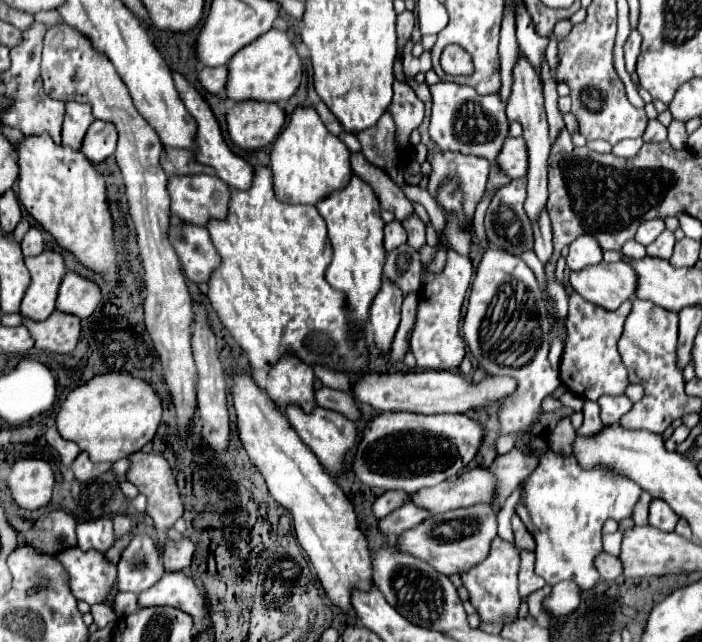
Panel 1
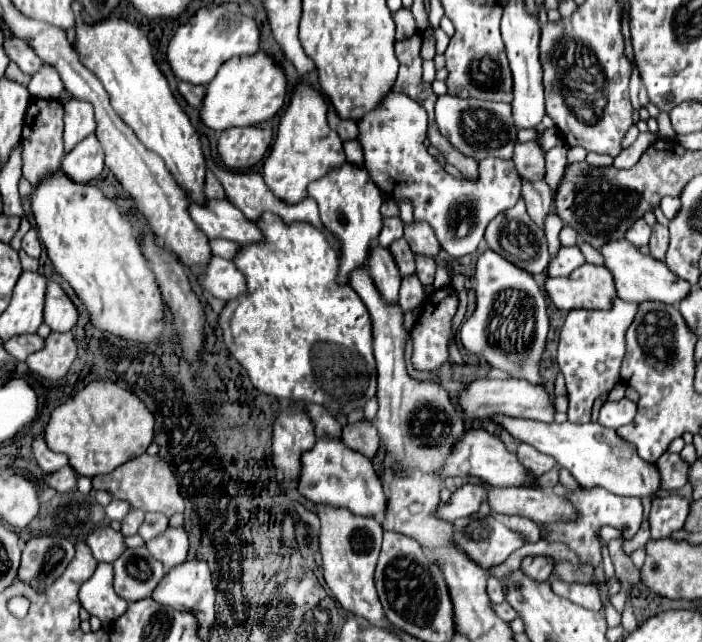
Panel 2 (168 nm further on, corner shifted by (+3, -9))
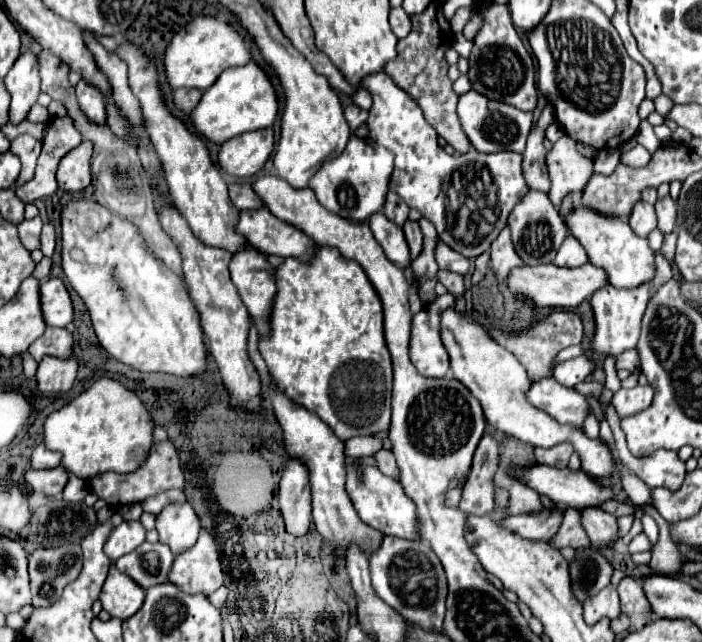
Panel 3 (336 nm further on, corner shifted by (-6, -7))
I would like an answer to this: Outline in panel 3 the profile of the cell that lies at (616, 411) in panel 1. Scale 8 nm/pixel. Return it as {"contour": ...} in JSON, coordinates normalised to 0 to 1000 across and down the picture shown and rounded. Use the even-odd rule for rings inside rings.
{"contour":[[[906,601],[900,607],[883,607],[872,620],[872,632],[883,654],[917,642],[929,629],[929,604],[926,601]]]}

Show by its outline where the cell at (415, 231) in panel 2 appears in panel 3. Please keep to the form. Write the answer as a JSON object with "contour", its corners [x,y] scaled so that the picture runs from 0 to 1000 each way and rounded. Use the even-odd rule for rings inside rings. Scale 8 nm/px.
{"contour":[[[630,374],[621,377],[618,399],[621,399],[621,408],[624,408],[627,417],[635,417],[635,421],[644,421],[644,424],[652,424],[652,427],[664,427],[667,417],[670,417],[667,402],[661,402],[658,396],[638,386]]]}

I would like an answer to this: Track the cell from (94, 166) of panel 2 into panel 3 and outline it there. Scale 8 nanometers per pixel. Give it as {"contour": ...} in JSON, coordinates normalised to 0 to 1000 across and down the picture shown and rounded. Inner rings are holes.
{"contour":[[[120,218],[111,231],[97,237],[97,243],[88,246],[88,255],[83,259],[83,290],[94,299],[117,299],[131,283],[128,268],[128,246],[134,237],[134,224],[128,218]]]}

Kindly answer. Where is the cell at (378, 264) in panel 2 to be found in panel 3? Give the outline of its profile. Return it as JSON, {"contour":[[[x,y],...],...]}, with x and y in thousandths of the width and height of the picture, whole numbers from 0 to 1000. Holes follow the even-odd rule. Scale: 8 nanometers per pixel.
{"contour":[[[533,336],[533,343],[524,346],[527,358],[533,364],[533,371],[538,374],[538,380],[544,383],[547,396],[553,399],[556,408],[561,408],[567,417],[573,417],[575,424],[584,417],[584,389],[575,371],[573,355],[556,349],[556,343],[550,343],[550,336]]]}

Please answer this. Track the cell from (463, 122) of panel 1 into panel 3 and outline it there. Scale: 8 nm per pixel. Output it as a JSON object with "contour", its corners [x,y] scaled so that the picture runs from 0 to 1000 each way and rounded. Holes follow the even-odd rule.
{"contour":[[[675,140],[655,150],[650,174],[661,209],[681,237],[718,237],[718,234],[729,234],[738,240],[746,237],[749,215],[758,199],[758,174],[744,174],[726,162],[698,156]]]}

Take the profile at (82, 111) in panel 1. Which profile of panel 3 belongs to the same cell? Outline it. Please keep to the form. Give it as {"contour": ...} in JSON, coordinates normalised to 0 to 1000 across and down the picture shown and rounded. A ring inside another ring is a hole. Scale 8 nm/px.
{"contour":[[[123,128],[108,131],[108,156],[114,165],[114,174],[134,193],[148,193],[151,178],[148,178],[148,150],[140,143],[140,137],[125,134]]]}

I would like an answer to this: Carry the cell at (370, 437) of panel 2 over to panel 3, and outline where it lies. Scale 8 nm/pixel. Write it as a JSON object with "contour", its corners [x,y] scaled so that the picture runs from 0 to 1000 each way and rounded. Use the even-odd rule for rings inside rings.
{"contour":[[[544,698],[544,701],[538,701],[538,704],[533,707],[533,713],[536,713],[536,720],[538,720],[538,732],[541,732],[541,735],[547,735],[550,741],[558,741],[558,745],[567,748],[564,717],[561,717],[561,707],[558,707],[556,701]]]}

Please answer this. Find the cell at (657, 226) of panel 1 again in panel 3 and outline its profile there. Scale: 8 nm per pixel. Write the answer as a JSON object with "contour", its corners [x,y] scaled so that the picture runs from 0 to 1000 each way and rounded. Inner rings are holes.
{"contour":[[[912,312],[903,321],[903,330],[897,336],[897,355],[912,368],[912,371],[923,371],[923,364],[934,355],[937,343],[934,343],[934,330],[932,321],[926,321],[923,315]]]}

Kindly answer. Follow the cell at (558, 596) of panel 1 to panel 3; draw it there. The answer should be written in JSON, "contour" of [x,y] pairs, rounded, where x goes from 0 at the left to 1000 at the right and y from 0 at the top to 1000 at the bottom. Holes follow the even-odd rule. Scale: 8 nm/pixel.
{"contour":[[[869,910],[858,922],[832,935],[832,966],[835,972],[849,972],[855,963],[877,963],[883,956],[883,935],[877,916]]]}

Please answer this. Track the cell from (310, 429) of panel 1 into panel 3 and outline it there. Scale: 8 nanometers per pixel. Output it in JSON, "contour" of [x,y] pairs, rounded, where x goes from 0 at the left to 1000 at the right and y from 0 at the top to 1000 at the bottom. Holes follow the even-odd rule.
{"contour":[[[493,729],[493,766],[510,798],[510,804],[538,822],[547,832],[570,835],[570,838],[595,838],[593,829],[593,798],[590,782],[581,779],[581,773],[573,766],[573,757],[567,748],[544,738],[538,729]]]}

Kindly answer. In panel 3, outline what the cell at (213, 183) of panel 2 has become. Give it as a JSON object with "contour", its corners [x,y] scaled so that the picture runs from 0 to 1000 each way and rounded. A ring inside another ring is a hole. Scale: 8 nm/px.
{"contour":[[[328,287],[325,296],[328,296],[328,312],[339,327],[373,324],[373,318],[368,318],[368,308],[362,305],[362,296],[356,287]]]}

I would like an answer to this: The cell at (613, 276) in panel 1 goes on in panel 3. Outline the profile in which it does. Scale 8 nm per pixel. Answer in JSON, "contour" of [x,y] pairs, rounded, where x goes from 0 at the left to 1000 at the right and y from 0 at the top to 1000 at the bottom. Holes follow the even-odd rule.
{"contour":[[[789,411],[744,414],[732,421],[726,436],[721,439],[721,449],[726,449],[726,455],[744,458],[761,474],[781,480],[821,480],[860,445],[866,445],[866,427],[846,411],[832,411],[829,417],[798,417]]]}

